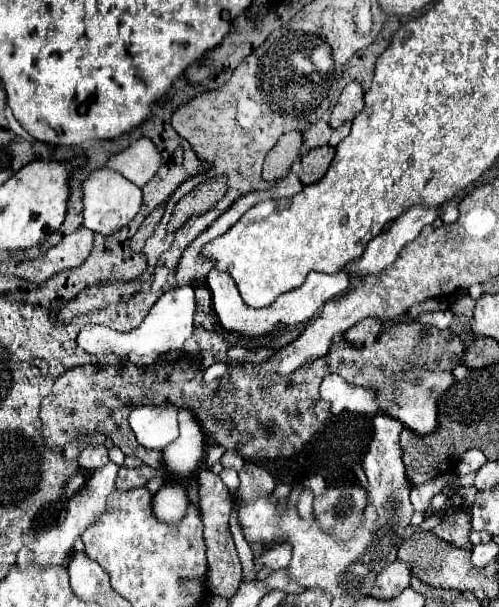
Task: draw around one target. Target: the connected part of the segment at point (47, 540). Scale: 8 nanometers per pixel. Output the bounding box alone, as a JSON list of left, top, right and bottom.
[16,462,120,568]

